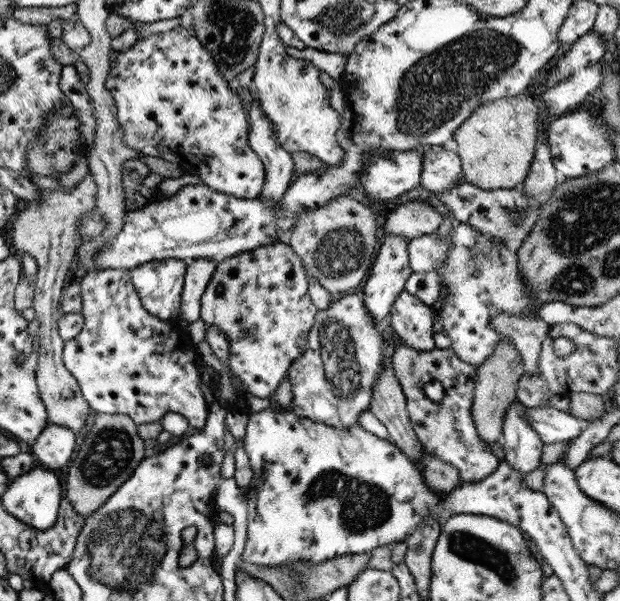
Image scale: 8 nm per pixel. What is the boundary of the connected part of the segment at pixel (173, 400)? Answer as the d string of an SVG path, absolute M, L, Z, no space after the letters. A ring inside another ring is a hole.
M93 269L81 278L81 314L83 329L74 339L64 341L62 362L77 379L83 398L93 412L122 414L131 417L137 425L160 422L171 412L183 414L191 426L191 431L201 430L206 425L210 405L205 401L201 389L200 369L202 358L197 345L189 333L174 319L161 320L147 312L137 295L127 269Z

